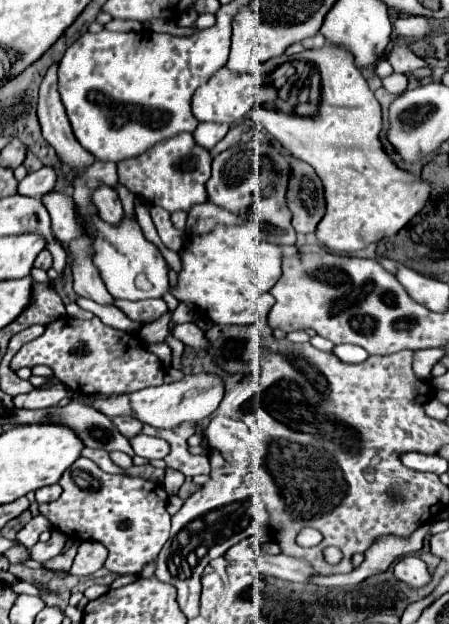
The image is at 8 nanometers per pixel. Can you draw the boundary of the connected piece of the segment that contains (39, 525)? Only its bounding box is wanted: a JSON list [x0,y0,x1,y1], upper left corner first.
[16,515,50,549]

